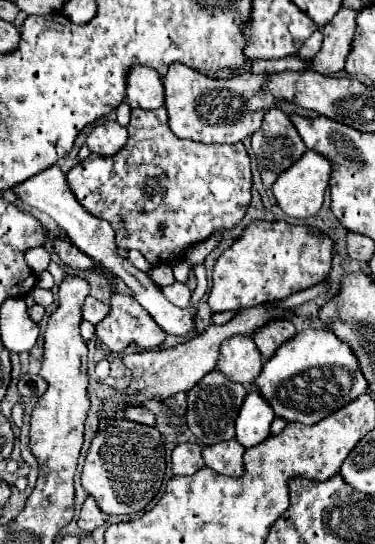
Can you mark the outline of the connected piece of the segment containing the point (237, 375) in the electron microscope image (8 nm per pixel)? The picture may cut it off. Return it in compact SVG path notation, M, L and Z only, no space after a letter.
M236 335L222 343L216 367L234 383L250 389L262 371L262 355L256 349L252 337Z

